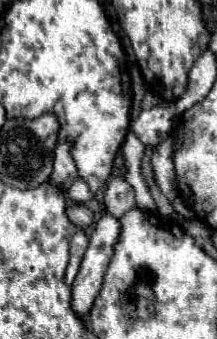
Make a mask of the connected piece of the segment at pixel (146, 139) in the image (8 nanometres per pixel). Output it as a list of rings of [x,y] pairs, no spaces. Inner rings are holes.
[[[154,106],[150,110],[140,112],[140,116],[132,122],[132,132],[146,144],[156,146],[162,140],[160,128],[172,128],[174,110],[170,106]]]

